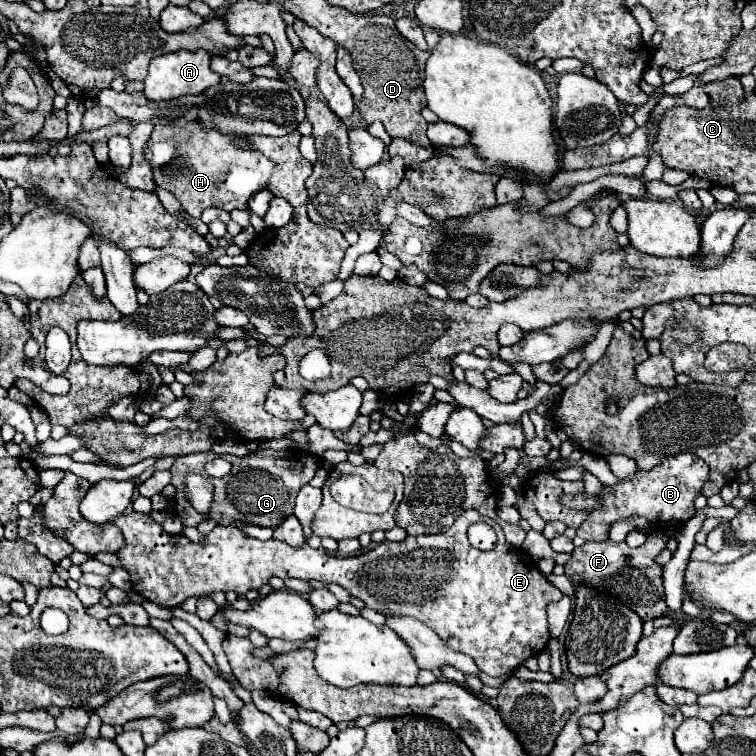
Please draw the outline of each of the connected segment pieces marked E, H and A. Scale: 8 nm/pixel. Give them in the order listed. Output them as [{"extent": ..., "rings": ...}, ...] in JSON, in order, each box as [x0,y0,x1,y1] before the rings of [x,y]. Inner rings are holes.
[{"extent":[112,512,562,676],"rings":[[[138,512],[122,514],[114,518],[112,524],[116,524],[118,530],[122,530],[122,536],[126,540],[126,546],[118,550],[116,556],[120,560],[120,566],[130,574],[132,590],[158,606],[176,608],[192,596],[202,598],[218,590],[222,592],[234,590],[238,594],[246,594],[252,588],[258,590],[272,576],[278,576],[282,580],[284,578],[320,580],[326,584],[342,586],[344,590],[350,592],[350,596],[360,598],[368,608],[376,612],[414,616],[416,620],[432,628],[454,652],[462,652],[470,656],[480,668],[480,672],[488,676],[508,674],[518,666],[522,666],[526,658],[536,656],[546,648],[550,640],[546,604],[558,602],[562,598],[562,592],[544,578],[544,574],[536,568],[532,558],[506,542],[502,528],[494,520],[490,520],[490,526],[498,534],[496,548],[490,552],[482,552],[470,546],[466,538],[466,528],[470,526],[470,520],[462,514],[456,518],[454,526],[442,534],[406,536],[402,542],[384,540],[372,550],[366,550],[360,556],[352,556],[352,558],[334,558],[328,556],[322,548],[314,550],[308,544],[302,544],[300,548],[292,548],[286,542],[278,542],[274,538],[266,542],[248,538],[234,524],[216,526],[212,532],[206,534],[204,542],[192,542],[182,534],[178,536],[166,534],[158,522]]]},{"extent":[146,122,276,218],"rings":[[[198,122],[182,128],[156,124],[146,144],[146,162],[152,166],[156,186],[172,192],[192,218],[200,218],[208,206],[226,212],[234,208],[246,210],[248,198],[266,188],[276,164],[254,150],[238,150],[232,144],[236,138],[240,136],[222,136],[218,130],[204,130]]]},{"extent":[144,50,220,100],"rings":[[[180,50],[180,52],[156,56],[150,62],[150,70],[144,80],[146,98],[148,100],[174,100],[184,94],[200,94],[206,88],[218,84],[220,76],[210,68],[210,60],[212,60],[212,54],[206,50],[196,50],[196,52]]]}]

